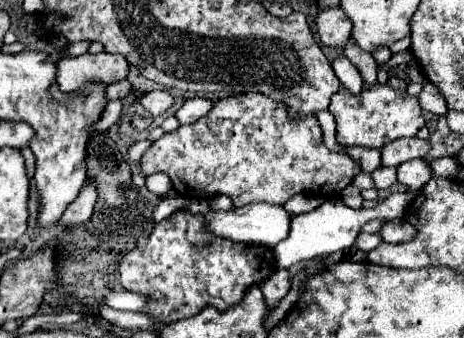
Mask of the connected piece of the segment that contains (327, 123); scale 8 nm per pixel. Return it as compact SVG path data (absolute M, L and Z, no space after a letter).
M324 110L322 114L316 116L318 122L320 122L320 128L322 128L322 134L324 134L324 144L328 146L328 150L332 152L346 152L348 146L342 146L338 140L336 140L336 124L334 124L334 118L328 110Z

